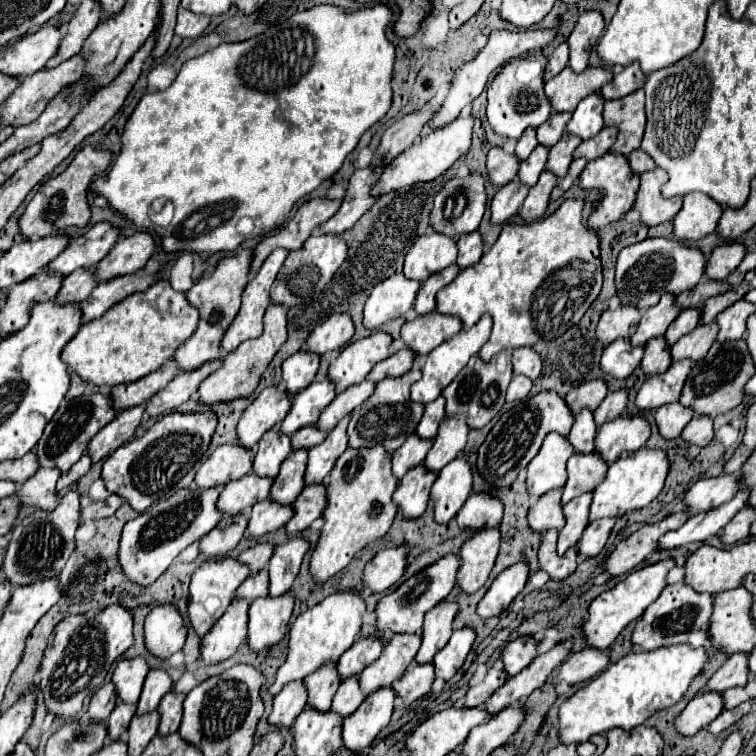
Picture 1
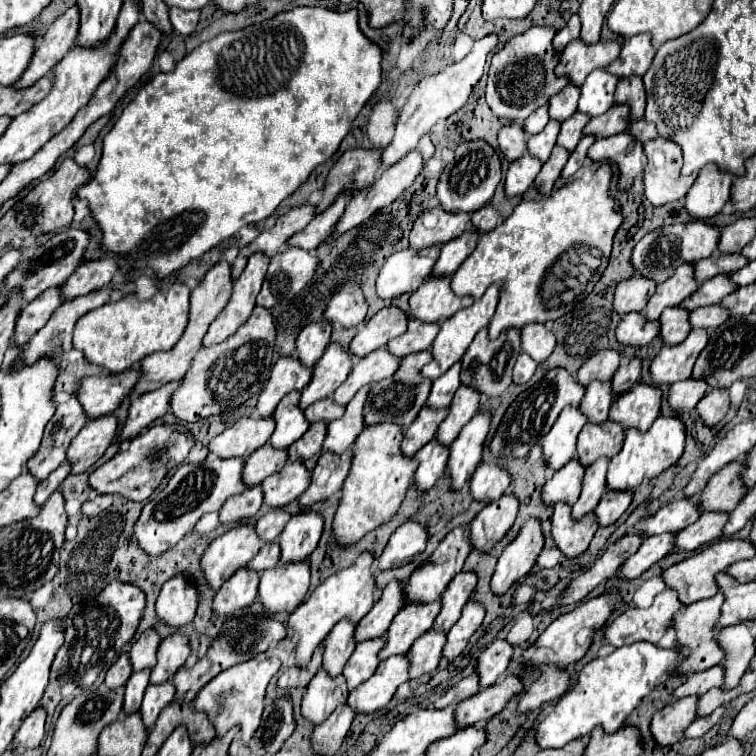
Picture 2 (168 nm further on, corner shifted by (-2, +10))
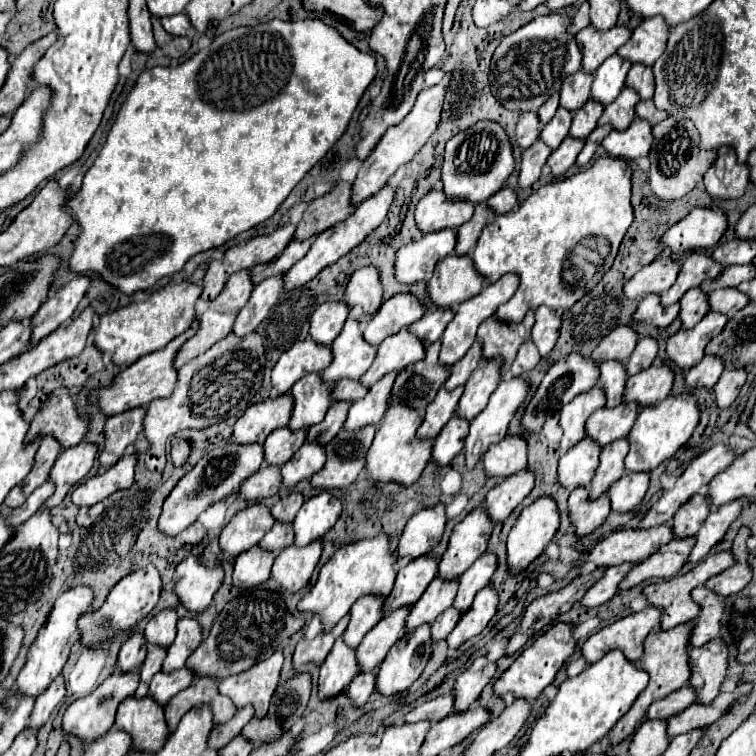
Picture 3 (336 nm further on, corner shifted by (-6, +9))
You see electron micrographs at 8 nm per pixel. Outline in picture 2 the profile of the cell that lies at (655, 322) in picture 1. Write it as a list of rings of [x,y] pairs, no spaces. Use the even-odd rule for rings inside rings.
[[[680,265],[668,281],[656,287],[656,293],[652,295],[652,299],[644,309],[644,317],[648,321],[658,319],[666,307],[680,305],[696,289],[698,289],[698,283],[694,279],[694,265]]]

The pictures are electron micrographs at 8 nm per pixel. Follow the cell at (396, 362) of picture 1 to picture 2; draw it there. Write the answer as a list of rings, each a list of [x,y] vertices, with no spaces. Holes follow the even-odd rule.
[[[422,323],[416,331],[406,331],[404,335],[392,339],[388,343],[390,351],[396,355],[396,357],[406,357],[410,353],[416,353],[416,351],[424,351],[432,345],[436,333],[438,333],[440,325],[432,325],[432,323]]]

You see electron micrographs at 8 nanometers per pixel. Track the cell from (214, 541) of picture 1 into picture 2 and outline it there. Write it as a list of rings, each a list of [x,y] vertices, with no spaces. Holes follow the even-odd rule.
[[[260,485],[248,487],[244,493],[238,493],[236,497],[230,497],[220,511],[220,521],[222,523],[238,523],[242,519],[252,517],[260,505],[262,505],[264,493],[260,489]]]

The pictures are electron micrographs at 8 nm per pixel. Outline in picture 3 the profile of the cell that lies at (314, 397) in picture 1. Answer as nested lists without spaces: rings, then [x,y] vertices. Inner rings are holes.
[[[352,318],[346,320],[340,336],[332,342],[332,362],[324,370],[324,382],[340,382],[344,378],[358,380],[372,364],[376,348],[364,342],[360,324]]]

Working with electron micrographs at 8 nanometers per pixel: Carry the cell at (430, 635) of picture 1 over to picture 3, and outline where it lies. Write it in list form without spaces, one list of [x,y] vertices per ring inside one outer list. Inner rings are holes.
[[[486,552],[460,576],[460,588],[454,600],[454,606],[460,614],[470,610],[476,592],[488,586],[488,580],[494,574],[494,570],[496,570],[496,554]]]

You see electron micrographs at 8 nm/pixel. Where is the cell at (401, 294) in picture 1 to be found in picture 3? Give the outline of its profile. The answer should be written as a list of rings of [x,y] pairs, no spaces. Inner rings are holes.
[[[440,230],[426,234],[418,242],[402,246],[396,252],[396,280],[400,284],[414,284],[432,278],[438,260],[450,256],[456,246],[456,230]]]

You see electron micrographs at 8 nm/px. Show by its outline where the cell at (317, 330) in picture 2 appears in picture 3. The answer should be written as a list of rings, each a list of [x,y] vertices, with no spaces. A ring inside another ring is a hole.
[[[326,302],[318,306],[310,318],[310,338],[320,346],[330,346],[342,332],[348,318],[348,306],[344,302]]]

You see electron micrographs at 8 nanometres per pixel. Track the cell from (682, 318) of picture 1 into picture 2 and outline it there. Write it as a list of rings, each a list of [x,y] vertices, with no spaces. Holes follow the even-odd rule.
[[[720,275],[720,277],[712,277],[708,281],[704,281],[696,293],[688,295],[680,307],[692,311],[692,309],[698,309],[698,307],[704,307],[704,305],[714,305],[718,301],[722,301],[728,293],[732,293],[738,285],[732,287],[732,279],[730,275]]]

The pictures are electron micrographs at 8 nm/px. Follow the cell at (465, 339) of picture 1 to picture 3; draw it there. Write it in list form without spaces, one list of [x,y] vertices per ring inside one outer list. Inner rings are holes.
[[[504,274],[498,282],[488,284],[476,298],[464,302],[464,306],[458,306],[456,316],[452,318],[452,322],[446,326],[446,330],[444,330],[444,334],[442,334],[442,350],[440,350],[440,364],[442,364],[442,366],[448,366],[448,368],[454,366],[454,364],[468,352],[468,348],[470,348],[470,346],[474,344],[474,340],[476,340],[476,330],[478,330],[478,326],[480,326],[486,318],[494,316],[494,312],[498,310],[500,304],[504,304],[504,302],[508,302],[508,300],[512,298],[512,294],[518,290],[518,284],[520,284],[520,278],[516,278],[516,274]]]

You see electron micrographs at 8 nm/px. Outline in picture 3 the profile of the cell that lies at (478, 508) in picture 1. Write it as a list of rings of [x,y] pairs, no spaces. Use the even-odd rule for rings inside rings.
[[[506,436],[484,454],[484,470],[490,478],[506,478],[526,468],[526,442],[522,436]]]

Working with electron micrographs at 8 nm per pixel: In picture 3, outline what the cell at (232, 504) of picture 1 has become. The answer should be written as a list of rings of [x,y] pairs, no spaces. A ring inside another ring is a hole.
[[[288,428],[274,430],[264,442],[264,462],[270,466],[286,464],[304,444],[304,440],[306,440],[306,430],[300,430],[300,434],[292,434]]]

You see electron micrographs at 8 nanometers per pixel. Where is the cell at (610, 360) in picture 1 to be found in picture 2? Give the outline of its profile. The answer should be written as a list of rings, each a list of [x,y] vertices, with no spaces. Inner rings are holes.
[[[628,313],[616,327],[616,339],[624,345],[648,345],[660,333],[660,321],[644,321],[642,313]]]

